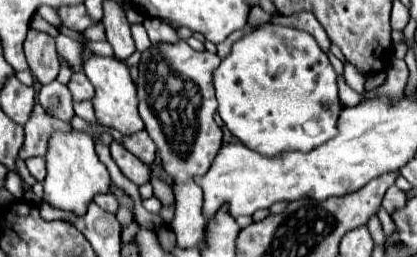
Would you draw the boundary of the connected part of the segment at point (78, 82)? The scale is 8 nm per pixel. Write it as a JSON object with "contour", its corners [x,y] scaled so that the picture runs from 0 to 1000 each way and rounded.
{"contour":[[[201,276],[173,284],[173,300],[168,300],[168,315],[163,315],[163,346],[168,346],[177,393],[221,385],[221,370],[225,370],[225,339],[221,339],[221,323],[206,307]]]}

